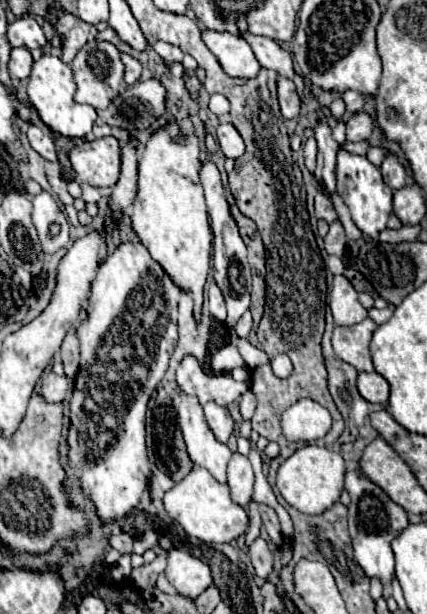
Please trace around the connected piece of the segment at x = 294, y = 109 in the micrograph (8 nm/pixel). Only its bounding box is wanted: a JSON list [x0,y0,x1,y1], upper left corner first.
[278,76,300,118]

